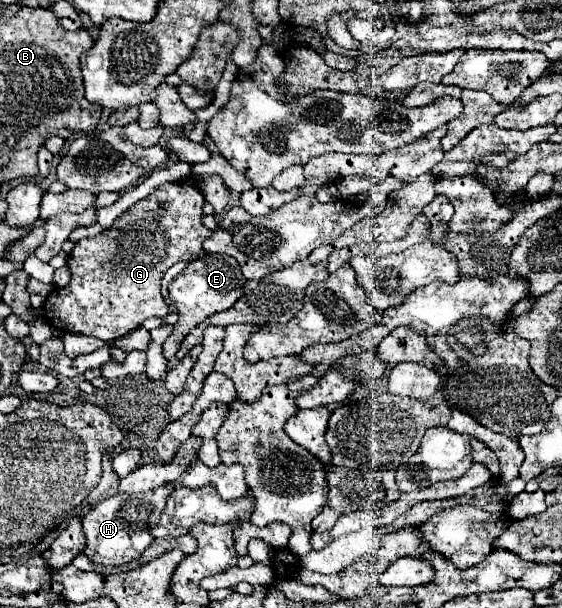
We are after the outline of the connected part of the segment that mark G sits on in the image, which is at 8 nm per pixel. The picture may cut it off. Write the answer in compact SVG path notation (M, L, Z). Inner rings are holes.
M187 182L163 184L151 196L139 200L129 210L125 210L111 228L103 230L95 238L79 240L73 252L67 256L67 268L71 270L71 280L65 288L55 288L43 304L45 320L63 330L85 336L95 336L101 340L115 340L131 330L139 328L143 320L153 316L169 314L169 308L161 296L161 278L175 262L193 262L205 254L203 240L211 238L211 230L201 224L205 198L199 188Z

